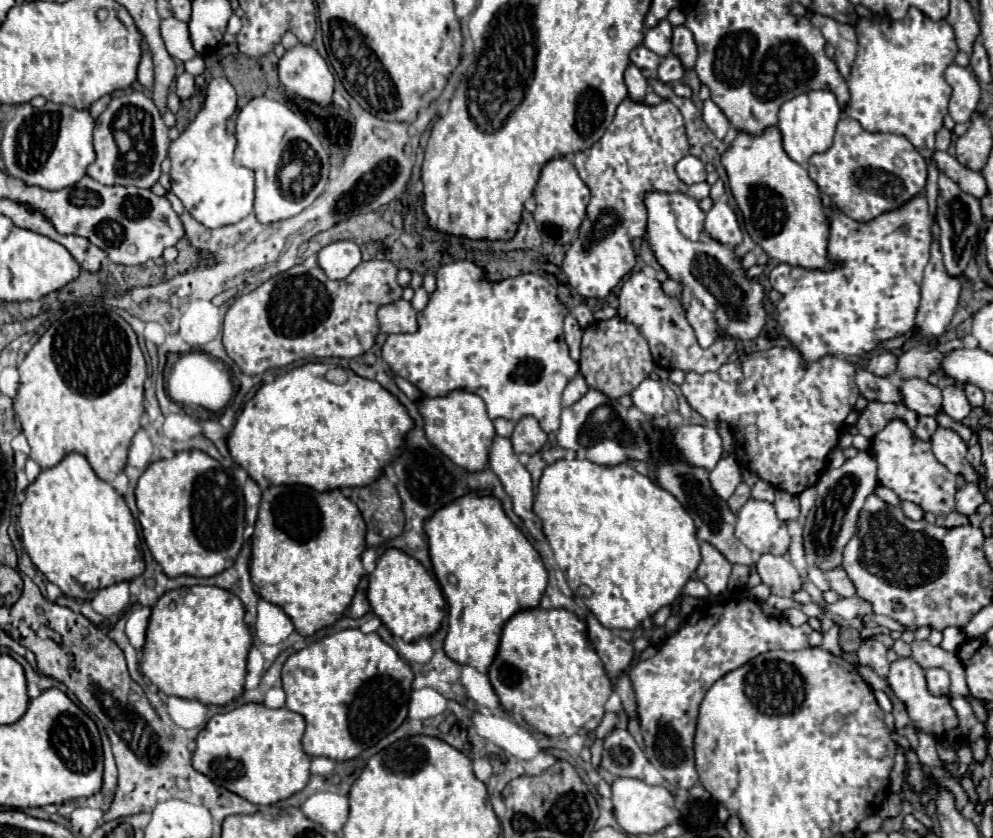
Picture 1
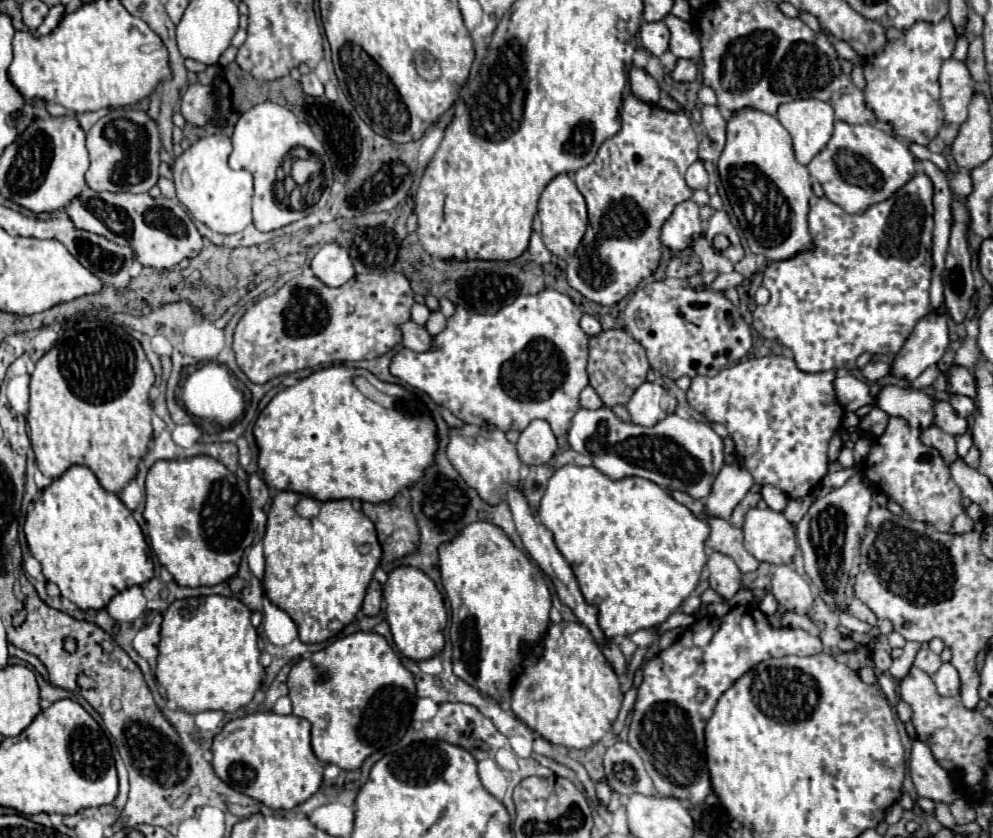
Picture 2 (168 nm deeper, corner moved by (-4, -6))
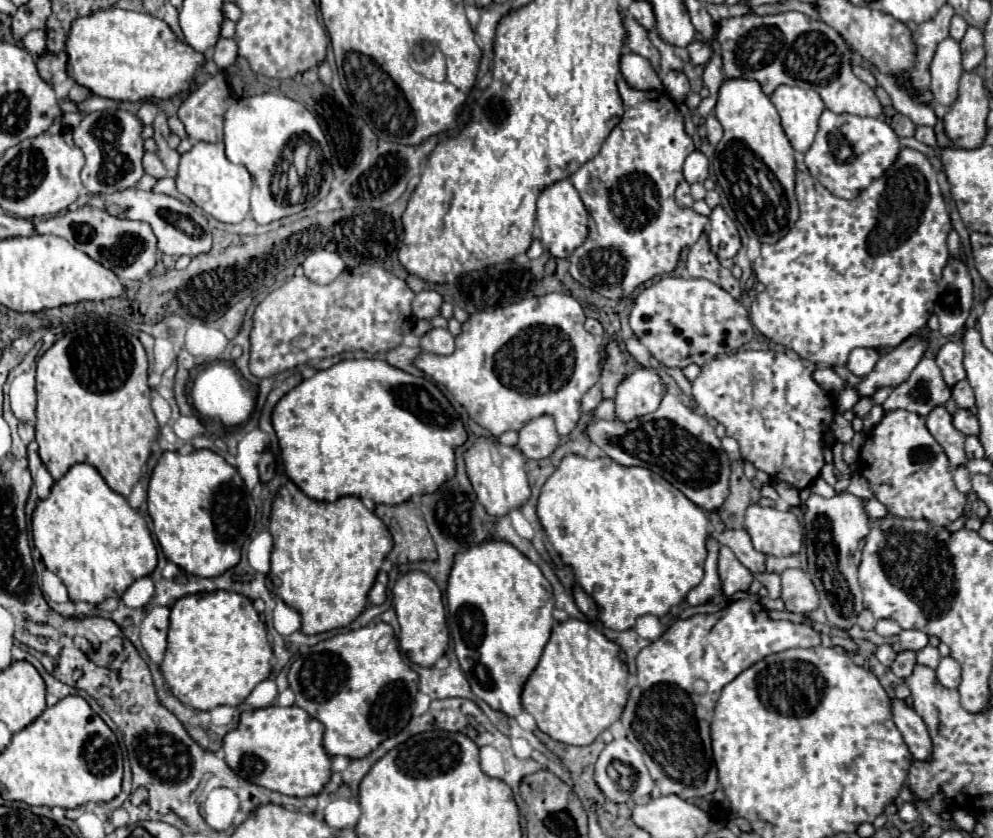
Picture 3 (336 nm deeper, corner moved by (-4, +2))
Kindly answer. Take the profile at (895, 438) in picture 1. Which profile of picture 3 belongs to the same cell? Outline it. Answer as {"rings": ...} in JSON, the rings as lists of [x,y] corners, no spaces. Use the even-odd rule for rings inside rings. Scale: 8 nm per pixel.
{"rings":[[[908,410],[886,412],[866,436],[866,442],[860,450],[858,472],[870,482],[872,496],[898,518],[924,518],[932,526],[946,528],[964,512],[966,496],[956,490],[950,462],[942,446],[926,430],[924,416],[912,414]]]}

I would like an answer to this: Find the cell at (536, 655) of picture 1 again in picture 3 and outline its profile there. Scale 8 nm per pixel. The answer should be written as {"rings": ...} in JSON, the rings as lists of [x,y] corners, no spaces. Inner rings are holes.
{"rings":[[[574,618],[554,626],[552,636],[542,652],[542,658],[536,670],[530,674],[522,692],[522,706],[526,712],[534,716],[538,728],[550,738],[562,744],[572,744],[572,746],[592,744],[598,738],[598,734],[608,730],[620,718],[626,706],[626,700],[628,700],[626,654],[616,642],[608,640],[590,622],[574,620]]]}

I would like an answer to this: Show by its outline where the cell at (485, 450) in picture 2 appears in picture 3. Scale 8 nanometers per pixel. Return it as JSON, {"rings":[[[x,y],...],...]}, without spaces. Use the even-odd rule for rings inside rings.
{"rings":[[[478,438],[476,444],[466,452],[464,460],[474,492],[488,514],[502,516],[514,508],[522,508],[530,500],[530,486],[524,470],[526,460],[516,446],[504,446],[496,438]]]}

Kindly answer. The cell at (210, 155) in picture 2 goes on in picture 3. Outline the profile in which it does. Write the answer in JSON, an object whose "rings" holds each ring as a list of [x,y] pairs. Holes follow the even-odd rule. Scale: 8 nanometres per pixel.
{"rings":[[[194,142],[192,150],[182,154],[180,168],[176,174],[178,190],[188,196],[198,208],[206,214],[214,216],[220,222],[242,222],[250,210],[250,188],[252,178],[244,166],[230,164],[224,154],[224,144],[208,144],[208,142]]]}

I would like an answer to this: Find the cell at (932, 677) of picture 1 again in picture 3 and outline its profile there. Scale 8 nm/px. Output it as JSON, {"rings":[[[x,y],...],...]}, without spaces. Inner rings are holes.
{"rings":[[[950,656],[942,658],[936,668],[936,674],[938,674],[938,680],[942,686],[946,686],[946,688],[960,686],[960,664],[954,658],[950,658]]]}

